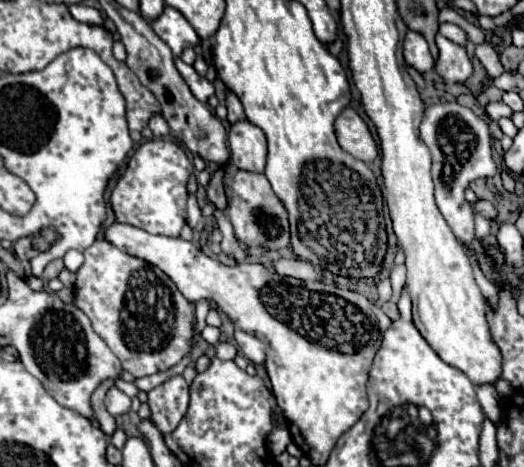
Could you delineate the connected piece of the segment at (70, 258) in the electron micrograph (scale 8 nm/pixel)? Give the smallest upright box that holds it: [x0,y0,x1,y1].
[63,250,83,272]

